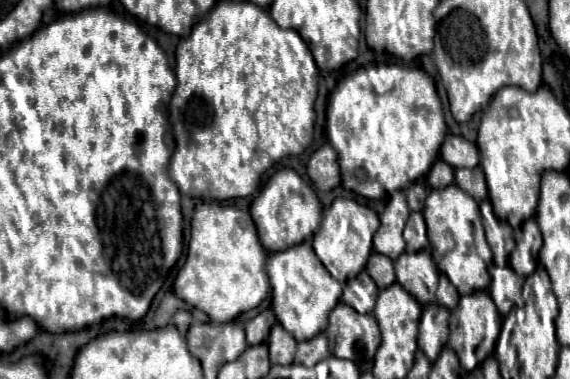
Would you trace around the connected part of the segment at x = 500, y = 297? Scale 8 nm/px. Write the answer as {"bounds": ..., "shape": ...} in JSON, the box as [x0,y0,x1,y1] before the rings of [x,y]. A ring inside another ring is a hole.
{"bounds":[489,265,523,315],"shape":[[[491,265],[489,273],[491,273],[489,291],[499,313],[507,315],[511,309],[523,307],[523,299],[521,299],[523,279],[509,265],[503,267]]]}

